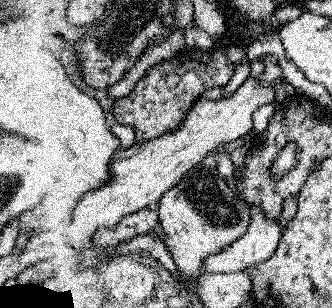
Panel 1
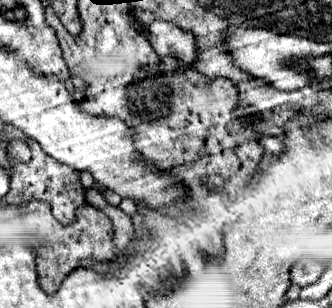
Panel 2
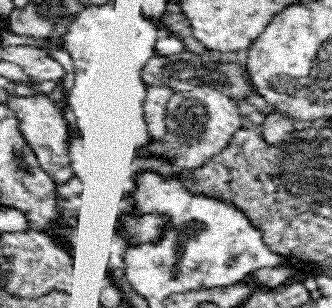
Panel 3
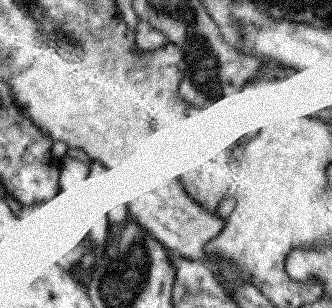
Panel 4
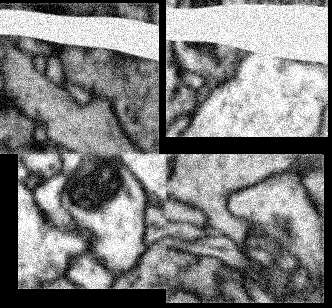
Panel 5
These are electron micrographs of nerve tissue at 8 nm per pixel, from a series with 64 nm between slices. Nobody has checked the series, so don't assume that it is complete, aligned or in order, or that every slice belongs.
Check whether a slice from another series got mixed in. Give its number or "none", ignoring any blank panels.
3

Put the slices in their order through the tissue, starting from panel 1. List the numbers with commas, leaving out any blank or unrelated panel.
1, 5, 4, 2

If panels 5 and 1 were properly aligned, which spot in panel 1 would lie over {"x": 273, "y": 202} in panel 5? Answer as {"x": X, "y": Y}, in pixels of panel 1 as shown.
{"x": 17, "y": 165}

